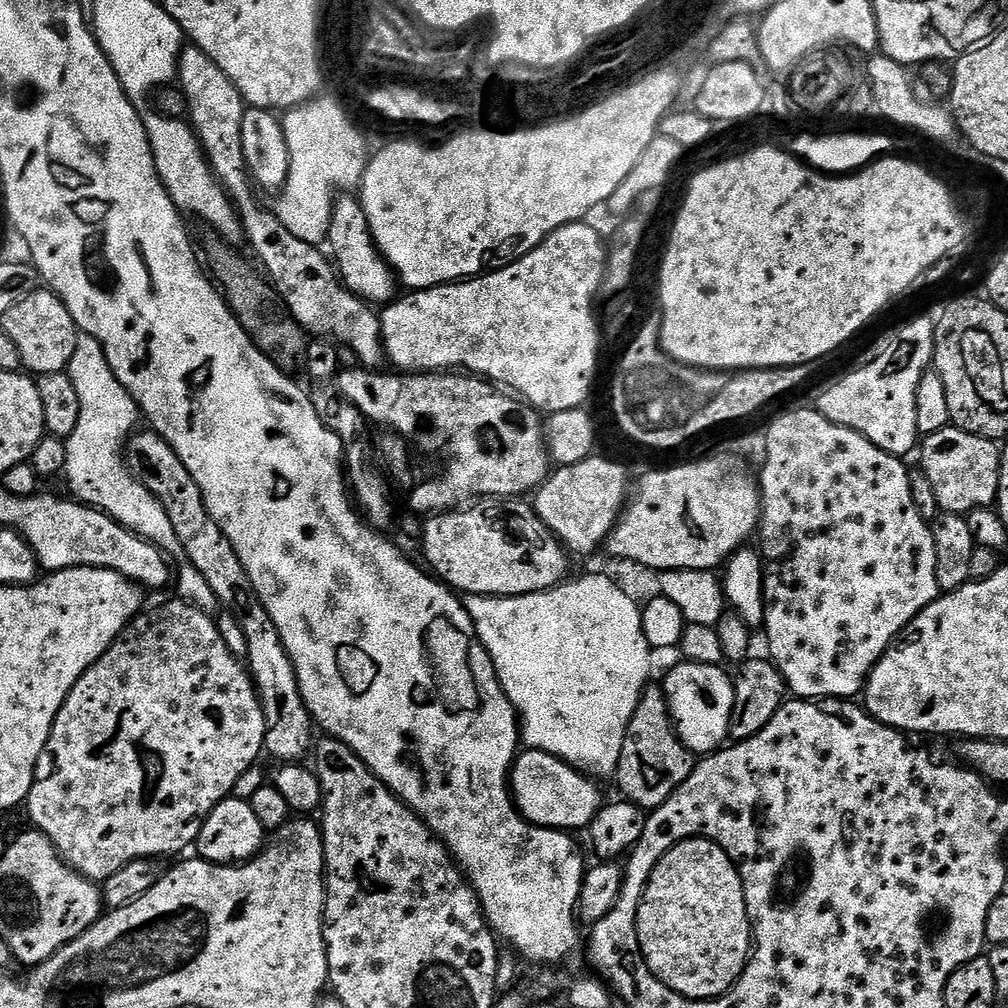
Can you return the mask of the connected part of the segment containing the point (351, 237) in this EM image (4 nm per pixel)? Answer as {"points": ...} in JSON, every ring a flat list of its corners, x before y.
{"points":[[344,196,335,201,332,210,332,225,328,231,327,243,332,244,331,255,334,257,334,267,344,285,354,296,360,297,365,302,373,305,387,306,397,299,398,281,395,272,390,265,384,261,384,256,380,253,372,240,372,232,368,229,368,219,364,213,359,199]]}

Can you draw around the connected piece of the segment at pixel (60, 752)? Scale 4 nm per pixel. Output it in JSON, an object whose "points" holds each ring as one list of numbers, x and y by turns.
{"points":[[172,598,169,604,153,612,148,611,141,611,135,620,124,627,124,632,108,647,106,654,102,654,102,658,98,658,98,662,94,662,94,666,90,666,70,690,66,702,54,718,44,753,38,758,36,777,26,801,28,816,36,823,33,824,35,831,52,839,63,860,75,872,93,882,108,880,110,874,118,874,118,870,122,870,122,866,132,860,169,858,183,848,191,849,214,806,232,796,234,782,238,782,238,778,242,778,242,774,246,774,246,770,253,767,259,761,256,759,264,752,266,718,260,697,256,694,256,686,252,683,247,667,234,654,230,654,226,642,222,642,222,634,215,619,179,598]]}

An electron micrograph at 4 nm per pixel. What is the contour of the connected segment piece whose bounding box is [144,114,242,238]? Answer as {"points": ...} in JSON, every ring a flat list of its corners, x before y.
{"points":[[145,115,144,125,160,180,166,186,172,201,181,213,205,220,211,231,219,232,225,238,233,238,232,236,236,235,239,237,242,229,238,209,228,199,227,192,212,173,212,165,208,163,208,157,204,155,204,149,200,147,195,131,185,121,184,125,182,121,176,120,180,118,175,115,155,115]]}

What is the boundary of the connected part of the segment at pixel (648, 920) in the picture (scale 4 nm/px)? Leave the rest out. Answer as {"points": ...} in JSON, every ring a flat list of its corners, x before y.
{"points":[[692,837,675,844,651,872,636,929,646,964,664,985,688,1000,724,996,744,972,754,946,738,867,710,839]]}

